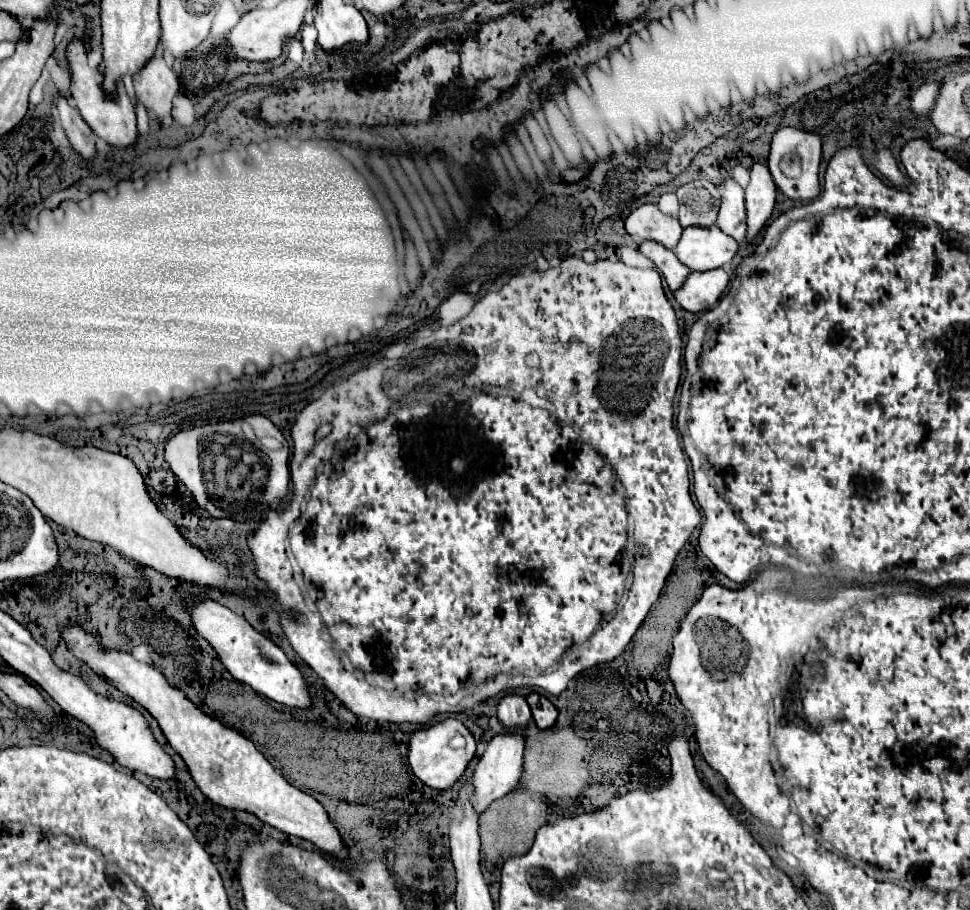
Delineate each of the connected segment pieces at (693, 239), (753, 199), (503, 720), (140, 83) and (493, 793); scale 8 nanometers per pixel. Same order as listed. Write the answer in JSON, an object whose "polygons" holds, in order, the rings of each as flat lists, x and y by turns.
{"polygons":[[[689,226,683,230,683,236,675,248,675,256,687,268,707,272,731,262,737,250,739,244,731,236,725,236,717,226]],[[755,162,751,168,751,182,745,190,745,204,747,204,747,240,751,244,755,236,763,230,765,222,769,220,775,204,775,182,769,168,761,162]],[[517,694,505,696,497,706,497,720,507,730,515,730,515,728,525,730,531,720,531,710,529,710,525,698,517,696]],[[155,54,147,64,133,74,137,100,155,112,157,120,171,116,171,100,179,92,179,78,165,62,163,54]],[[511,732,495,736,475,766,475,792,471,794,473,810,481,814,493,800,507,796,517,786,521,770,523,770,523,736]]]}

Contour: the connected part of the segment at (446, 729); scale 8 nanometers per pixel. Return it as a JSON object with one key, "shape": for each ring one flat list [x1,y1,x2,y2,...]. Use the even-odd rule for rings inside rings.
{"shape":[[447,718,447,720,431,726,431,728,423,728,423,730,417,730,413,734,411,744,409,744,407,760,409,760,409,766,413,768,415,776,423,784,427,784,433,790,449,790,455,782,461,780,461,776,467,770,467,766,473,760,473,756,475,756,475,740,473,740,471,732,459,720],[457,734,465,738,463,746,451,746,451,740]]}

